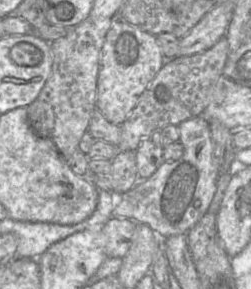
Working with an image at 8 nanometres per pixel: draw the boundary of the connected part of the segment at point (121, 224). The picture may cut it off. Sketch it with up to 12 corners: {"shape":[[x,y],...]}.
{"shape":[[111,217],[101,228],[108,258],[129,251],[137,223]]}

